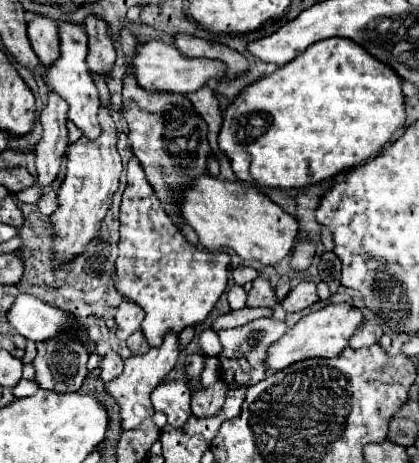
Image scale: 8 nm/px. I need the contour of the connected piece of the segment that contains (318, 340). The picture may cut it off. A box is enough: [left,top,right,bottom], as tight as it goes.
[265,304,363,370]

